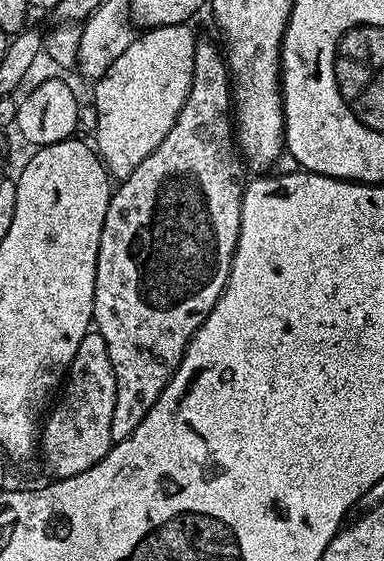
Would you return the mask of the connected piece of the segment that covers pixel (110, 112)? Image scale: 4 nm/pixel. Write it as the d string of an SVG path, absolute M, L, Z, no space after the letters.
M184 23L142 31L96 81L97 89L91 98L91 104L98 112L95 148L114 181L126 180L135 170L135 166L139 166L143 158L153 153L155 146L159 146L159 142L167 138L171 126L175 126L175 118L179 118L179 112L183 110L183 104L191 90L195 46L199 39L198 33L189 32L189 27L188 23Z

